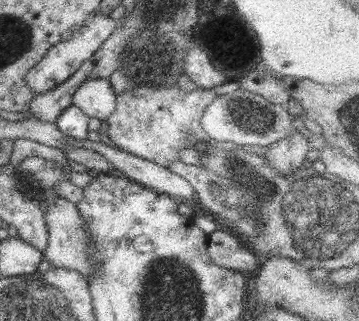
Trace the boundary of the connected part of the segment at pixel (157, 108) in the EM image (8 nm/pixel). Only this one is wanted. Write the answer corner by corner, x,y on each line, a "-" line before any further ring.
174,85
149,90
142,97
136,97
128,91
114,96
116,107
104,119
108,125
107,137
126,153
166,168
180,159
180,149
190,148
196,142
208,139
202,129
201,119
208,104
217,96
212,90
199,88
183,91

